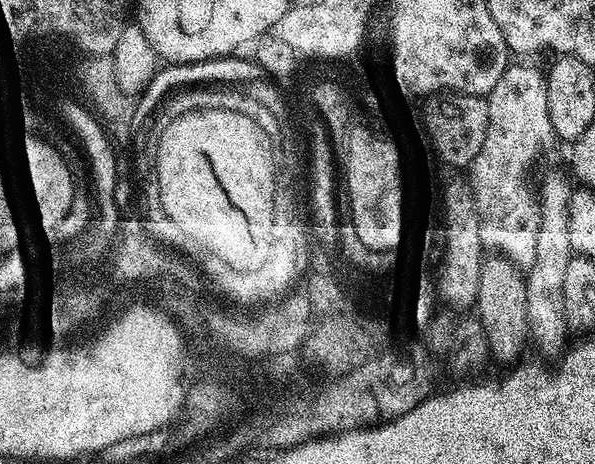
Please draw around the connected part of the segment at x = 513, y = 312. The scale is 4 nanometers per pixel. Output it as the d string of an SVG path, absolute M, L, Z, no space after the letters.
M485 259L481 266L480 285L477 288L475 311L480 311L480 324L484 327L483 339L488 351L504 364L515 365L524 352L524 343L530 340L527 320L526 276L511 259Z

